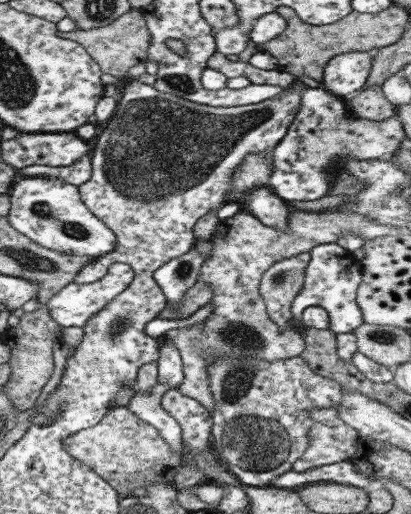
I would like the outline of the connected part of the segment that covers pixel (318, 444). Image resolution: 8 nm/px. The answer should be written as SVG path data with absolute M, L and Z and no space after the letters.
M315 422L309 432L310 444L304 454L294 461L292 470L304 472L335 462L348 461L357 453L359 432L346 423Z

